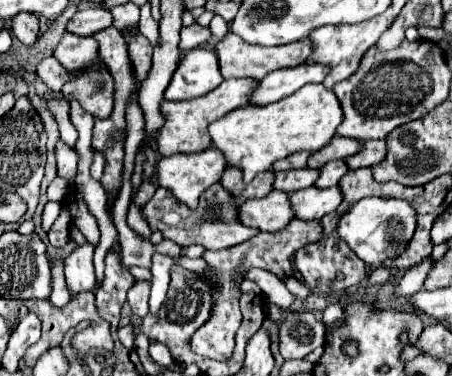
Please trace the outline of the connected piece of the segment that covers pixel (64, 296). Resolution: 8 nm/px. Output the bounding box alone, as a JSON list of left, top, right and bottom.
[52,260,70,308]

